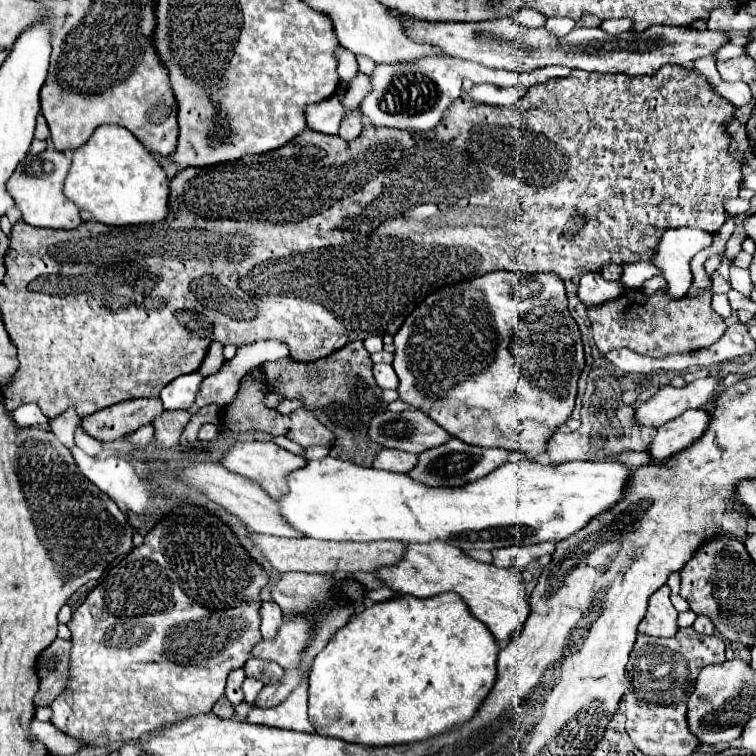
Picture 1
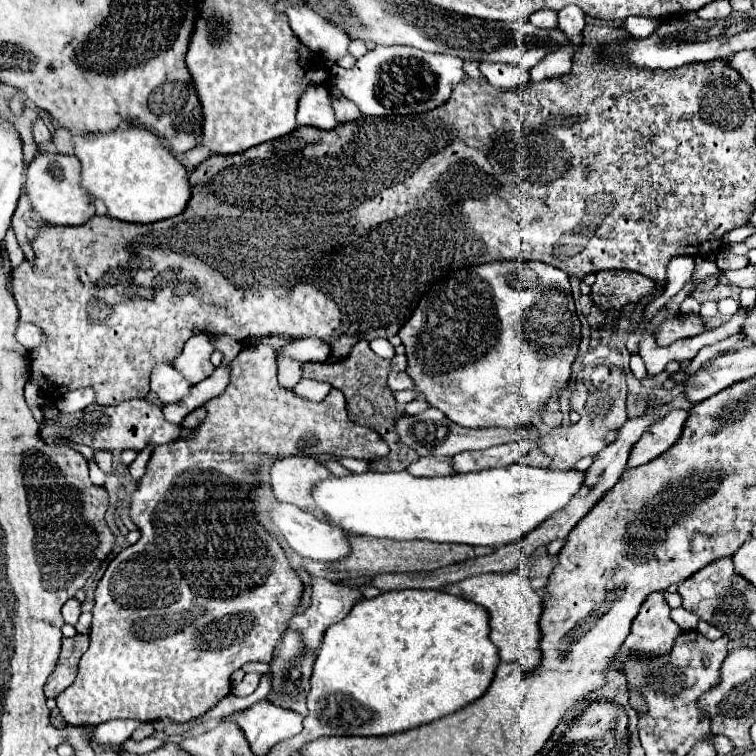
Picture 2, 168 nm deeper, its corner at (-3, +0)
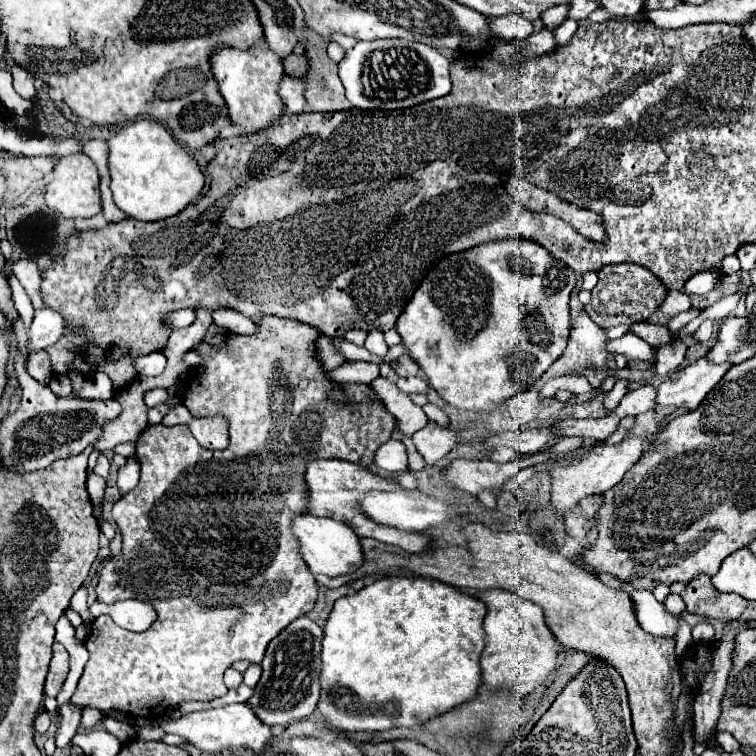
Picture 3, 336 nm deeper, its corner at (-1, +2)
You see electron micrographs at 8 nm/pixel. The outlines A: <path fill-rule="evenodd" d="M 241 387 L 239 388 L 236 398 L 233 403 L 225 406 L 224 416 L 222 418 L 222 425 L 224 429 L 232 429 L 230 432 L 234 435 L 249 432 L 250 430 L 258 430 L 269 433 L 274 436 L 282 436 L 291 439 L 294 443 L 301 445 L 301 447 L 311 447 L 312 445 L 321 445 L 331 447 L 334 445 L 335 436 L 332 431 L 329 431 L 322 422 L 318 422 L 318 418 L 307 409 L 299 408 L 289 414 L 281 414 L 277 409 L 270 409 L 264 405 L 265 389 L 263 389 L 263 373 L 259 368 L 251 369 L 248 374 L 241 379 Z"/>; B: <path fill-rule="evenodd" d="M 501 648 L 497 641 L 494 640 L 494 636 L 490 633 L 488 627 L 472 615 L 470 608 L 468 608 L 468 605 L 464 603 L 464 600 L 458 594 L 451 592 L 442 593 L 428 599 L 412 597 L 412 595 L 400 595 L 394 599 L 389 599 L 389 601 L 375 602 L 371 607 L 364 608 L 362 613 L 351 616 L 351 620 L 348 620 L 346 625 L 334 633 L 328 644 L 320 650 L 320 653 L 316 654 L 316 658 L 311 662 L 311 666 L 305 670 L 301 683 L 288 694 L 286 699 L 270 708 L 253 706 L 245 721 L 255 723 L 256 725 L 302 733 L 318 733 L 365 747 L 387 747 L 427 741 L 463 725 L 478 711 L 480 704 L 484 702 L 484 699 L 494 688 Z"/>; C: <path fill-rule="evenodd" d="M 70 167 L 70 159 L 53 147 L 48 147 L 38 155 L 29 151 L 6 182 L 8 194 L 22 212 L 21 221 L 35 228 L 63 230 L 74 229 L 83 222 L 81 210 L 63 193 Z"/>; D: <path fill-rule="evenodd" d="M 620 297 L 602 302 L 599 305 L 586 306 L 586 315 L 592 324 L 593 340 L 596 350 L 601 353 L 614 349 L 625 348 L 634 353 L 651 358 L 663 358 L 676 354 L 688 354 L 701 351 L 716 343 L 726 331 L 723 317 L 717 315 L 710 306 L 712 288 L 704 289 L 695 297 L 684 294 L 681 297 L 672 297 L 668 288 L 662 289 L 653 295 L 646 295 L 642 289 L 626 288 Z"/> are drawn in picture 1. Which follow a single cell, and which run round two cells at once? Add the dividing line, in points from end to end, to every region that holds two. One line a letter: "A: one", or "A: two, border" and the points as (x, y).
A: one
B: two, border (311, 666), (308, 672), (306, 695), (307, 715), (316, 732)
C: one
D: one

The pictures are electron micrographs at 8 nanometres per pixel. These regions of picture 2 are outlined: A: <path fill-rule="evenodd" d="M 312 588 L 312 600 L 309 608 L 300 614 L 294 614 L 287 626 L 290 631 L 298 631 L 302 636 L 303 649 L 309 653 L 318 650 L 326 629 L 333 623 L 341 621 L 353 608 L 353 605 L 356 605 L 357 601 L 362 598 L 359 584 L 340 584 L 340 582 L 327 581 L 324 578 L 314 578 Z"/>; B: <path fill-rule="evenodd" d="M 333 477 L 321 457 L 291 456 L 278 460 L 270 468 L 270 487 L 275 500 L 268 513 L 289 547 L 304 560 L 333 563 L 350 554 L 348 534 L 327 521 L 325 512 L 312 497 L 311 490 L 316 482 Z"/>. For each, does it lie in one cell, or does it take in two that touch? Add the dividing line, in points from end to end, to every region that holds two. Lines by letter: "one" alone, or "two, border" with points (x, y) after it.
A: one
B: two, border (275, 499), (299, 506), (312, 512), (318, 518), (326, 520)

